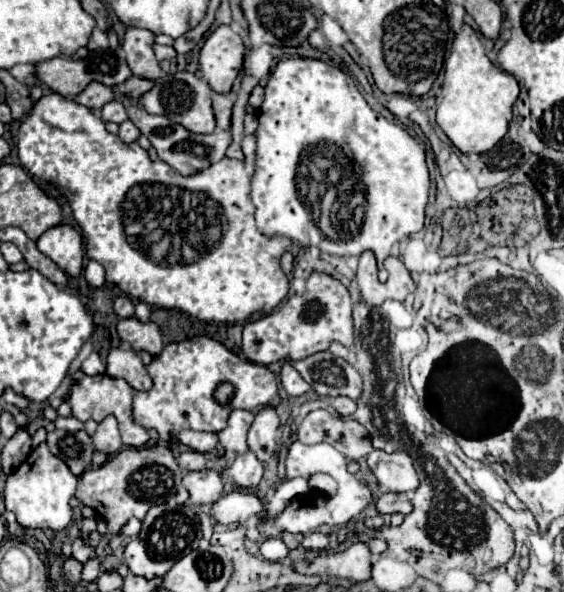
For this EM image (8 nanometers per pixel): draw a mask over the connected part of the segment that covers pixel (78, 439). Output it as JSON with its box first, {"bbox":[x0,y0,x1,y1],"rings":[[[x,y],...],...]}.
{"bbox":[47,430,93,476],"rings":[[[53,430],[47,434],[49,450],[61,458],[75,476],[81,476],[91,468],[93,460],[93,438],[85,432],[69,432],[69,430]]]}

